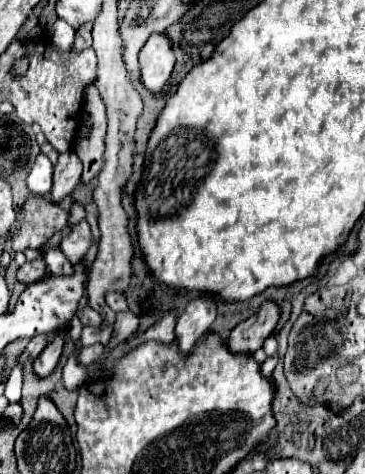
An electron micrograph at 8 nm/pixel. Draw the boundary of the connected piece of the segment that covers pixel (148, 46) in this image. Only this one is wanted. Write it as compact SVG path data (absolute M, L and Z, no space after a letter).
M152 34L140 50L142 84L150 92L160 92L174 70L174 52L166 34Z

